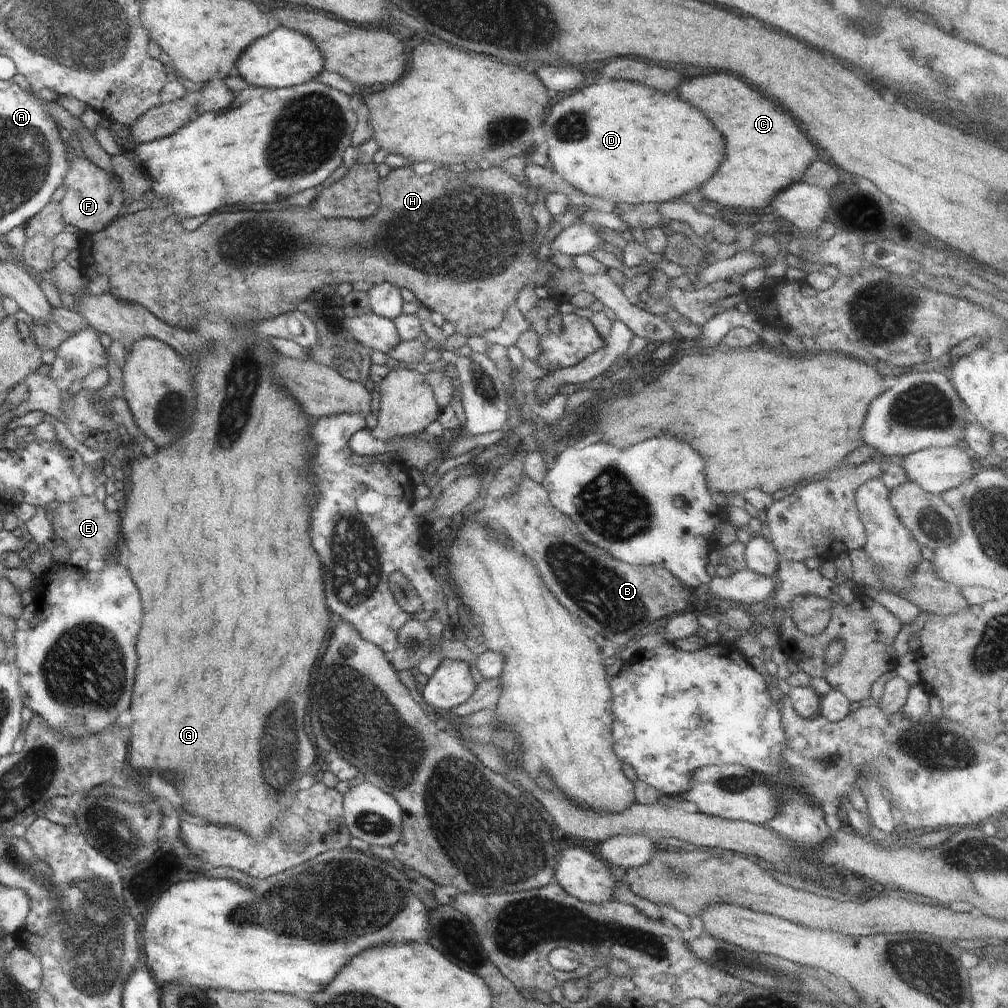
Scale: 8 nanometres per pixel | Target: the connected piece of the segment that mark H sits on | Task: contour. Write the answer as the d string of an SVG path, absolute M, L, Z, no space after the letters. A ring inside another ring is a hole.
M493 165L488 170L475 169L473 171L466 170L462 173L455 173L444 166L439 166L431 174L419 176L412 166L400 167L397 169L391 169L391 172L386 176L386 179L382 178L378 181L378 192L381 198L381 209L374 215L358 220L342 219L342 218L324 218L320 217L320 220L308 220L306 216L306 208L304 210L296 210L296 208L290 208L290 210L276 210L276 212L225 212L219 211L208 216L208 219L204 224L198 226L196 230L188 231L180 226L181 222L176 220L177 216L172 212L172 206L170 202L161 201L158 208L143 206L142 210L134 213L128 213L125 216L120 216L119 220L112 222L106 229L99 230L95 233L88 233L81 236L80 248L81 252L81 271L90 280L90 284L94 283L94 280L99 275L104 275L108 278L114 298L119 300L127 300L128 302L135 302L140 306L144 306L146 310L149 310L156 316L156 318L162 319L166 324L170 326L181 328L187 331L194 330L194 325L198 325L198 320L205 319L209 322L217 322L224 320L245 320L248 322L267 321L268 318L272 318L276 312L282 312L280 308L252 308L254 304L248 304L248 302L240 302L240 300L210 300L206 296L210 296L210 288L212 288L212 282L216 286L220 286L218 282L222 282L222 286L228 286L228 282L224 280L210 280L210 274L214 276L228 276L228 270L242 270L246 266L268 266L272 262L276 262L276 272L292 272L292 270L312 270L312 276L320 276L324 282L348 282L354 284L354 282L366 282L368 284L378 284L388 281L390 284L397 286L398 288L405 288L410 290L414 294L423 306L429 308L431 312L440 312L445 320L452 322L455 332L463 334L468 337L471 336L483 336L484 332L488 330L496 330L500 326L508 306L517 300L520 290L526 286L526 284L536 284L540 289L544 287L544 284L552 278L552 274L558 269L548 262L547 266L538 264L538 258L535 254L532 254L532 240L535 231L538 230L538 226L532 217L532 205L528 203L527 188L524 184L515 181L508 172L505 172L500 166ZM182 288L186 288L186 298L182 302L180 298L180 292ZM188 292L192 292L192 298L200 300L200 302L186 302L188 300Z

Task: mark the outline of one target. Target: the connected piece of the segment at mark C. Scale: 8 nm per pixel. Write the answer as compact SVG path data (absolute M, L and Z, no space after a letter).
M712 72L704 76L696 76L692 80L686 80L680 86L682 100L690 102L698 110L702 110L714 126L724 136L724 160L720 162L720 170L699 187L698 192L709 204L721 204L740 208L764 208L770 205L774 198L782 190L792 184L801 181L804 170L816 161L816 150L806 138L806 134L792 122L792 114L786 114L778 102L764 96L760 90L752 88L742 78L728 74L728 72Z

